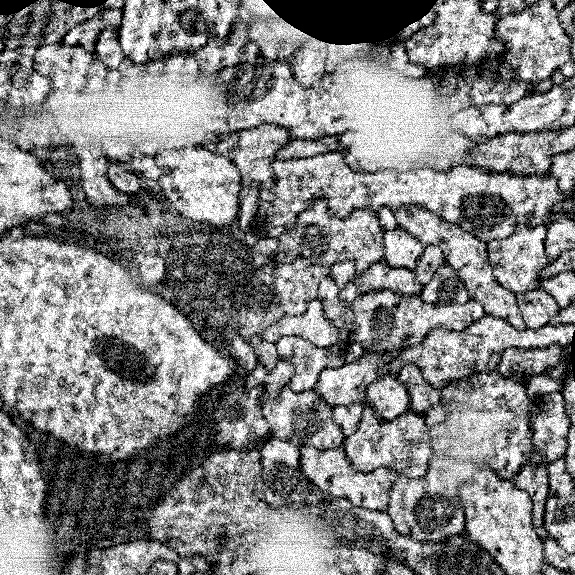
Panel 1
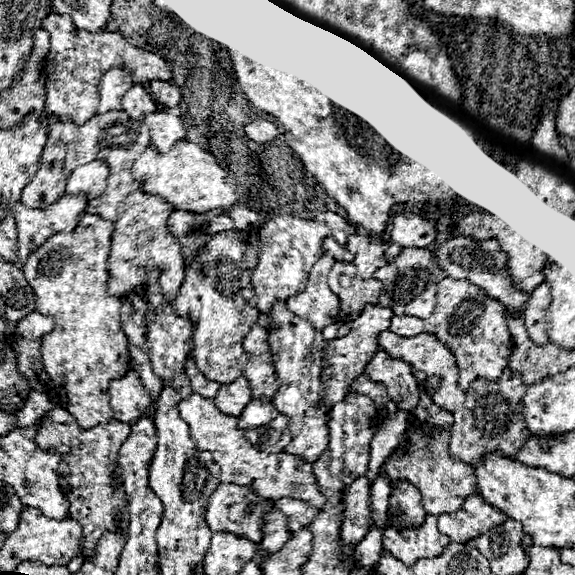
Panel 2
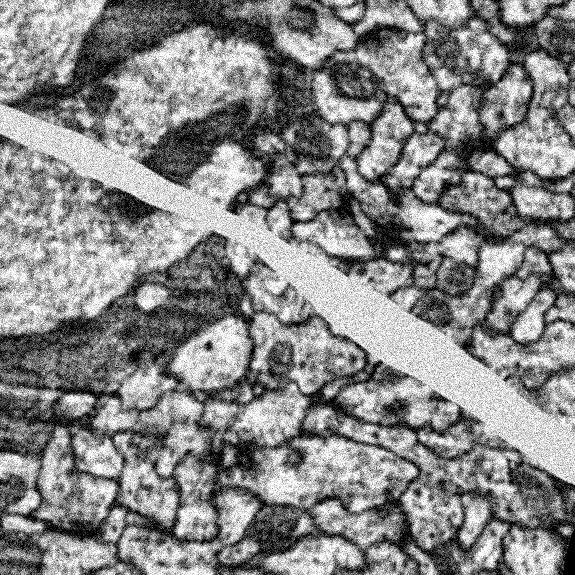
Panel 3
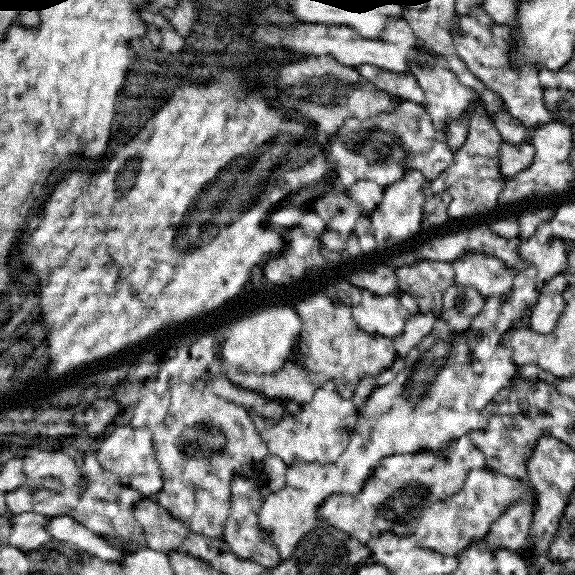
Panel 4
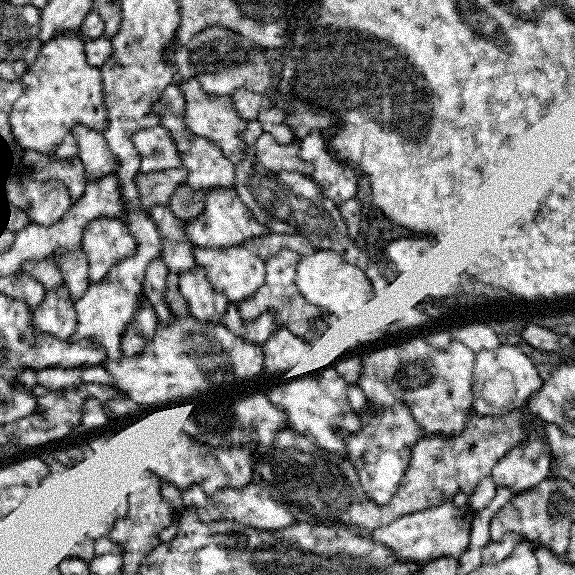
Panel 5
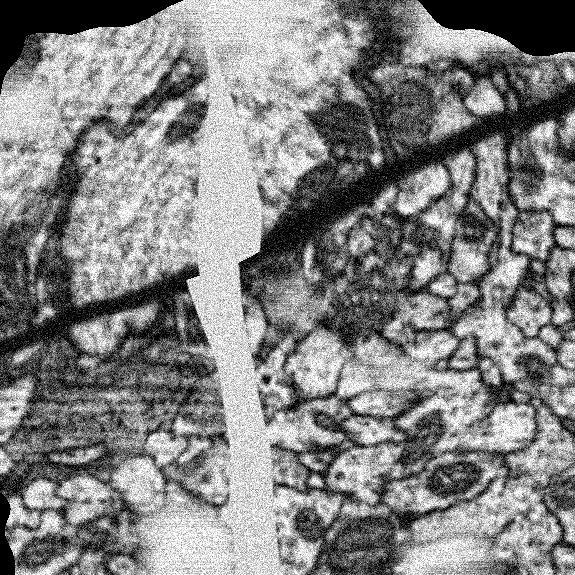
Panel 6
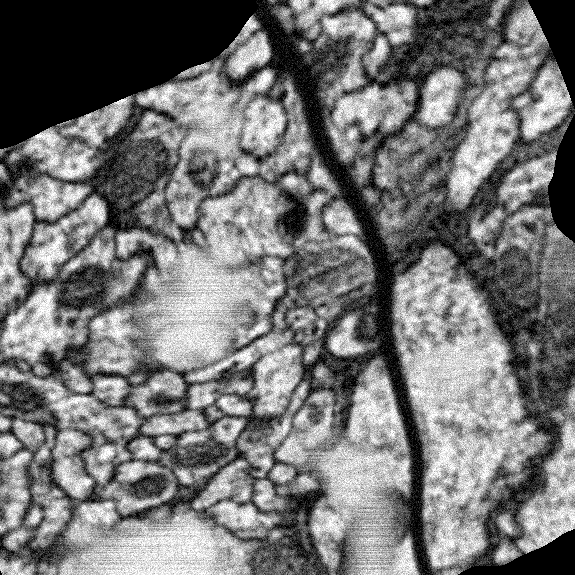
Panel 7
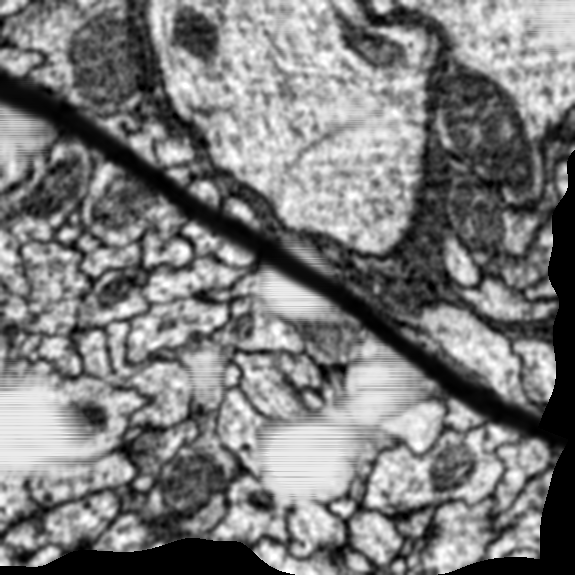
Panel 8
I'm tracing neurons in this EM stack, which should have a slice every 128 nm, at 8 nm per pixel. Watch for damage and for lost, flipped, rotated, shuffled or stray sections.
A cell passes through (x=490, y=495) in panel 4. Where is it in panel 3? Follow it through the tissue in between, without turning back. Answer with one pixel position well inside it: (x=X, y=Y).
(x=376, y=526)

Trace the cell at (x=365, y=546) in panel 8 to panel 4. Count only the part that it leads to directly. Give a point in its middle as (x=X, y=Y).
(x=69, y=573)

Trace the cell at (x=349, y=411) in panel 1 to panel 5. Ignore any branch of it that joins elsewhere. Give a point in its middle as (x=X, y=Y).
(x=245, y=102)

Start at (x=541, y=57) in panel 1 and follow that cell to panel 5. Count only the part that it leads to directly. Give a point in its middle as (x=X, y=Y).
(x=6, y=477)

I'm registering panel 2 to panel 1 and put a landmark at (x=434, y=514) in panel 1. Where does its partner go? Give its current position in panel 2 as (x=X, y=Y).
(x=497, y=411)

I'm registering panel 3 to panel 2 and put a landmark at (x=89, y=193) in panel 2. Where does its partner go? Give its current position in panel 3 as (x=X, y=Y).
(x=176, y=470)

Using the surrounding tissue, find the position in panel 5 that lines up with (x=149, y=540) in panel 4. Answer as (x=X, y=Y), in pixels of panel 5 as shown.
(x=489, y=468)

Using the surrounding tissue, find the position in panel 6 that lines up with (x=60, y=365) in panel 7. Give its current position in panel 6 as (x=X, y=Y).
(x=493, y=393)

